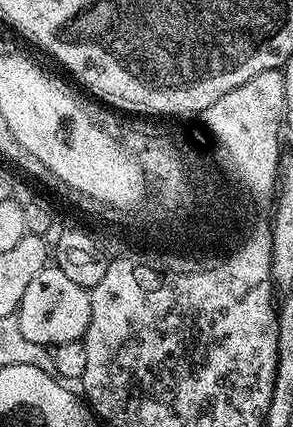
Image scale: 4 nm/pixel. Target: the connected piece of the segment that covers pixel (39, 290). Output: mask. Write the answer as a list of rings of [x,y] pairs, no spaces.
[[[46,267],[34,275],[30,287],[26,287],[26,295],[22,295],[18,316],[20,330],[30,343],[38,343],[45,347],[55,347],[62,343],[79,341],[90,327],[91,292],[78,283],[74,283],[67,275],[55,267]]]

